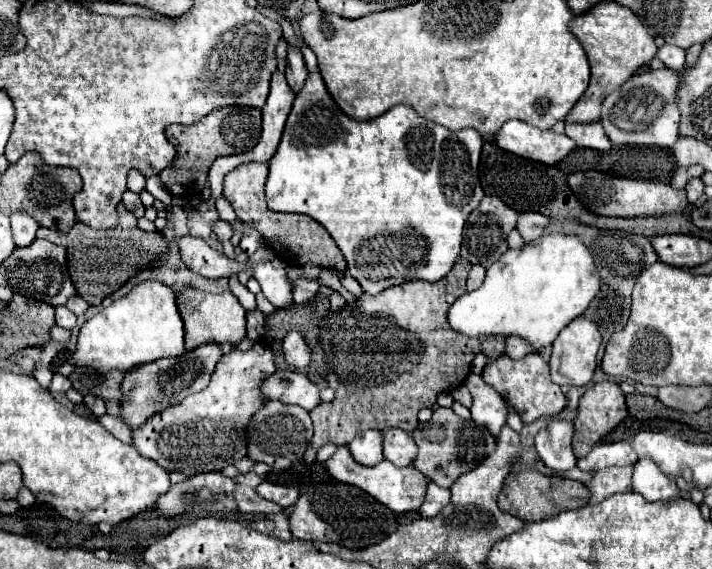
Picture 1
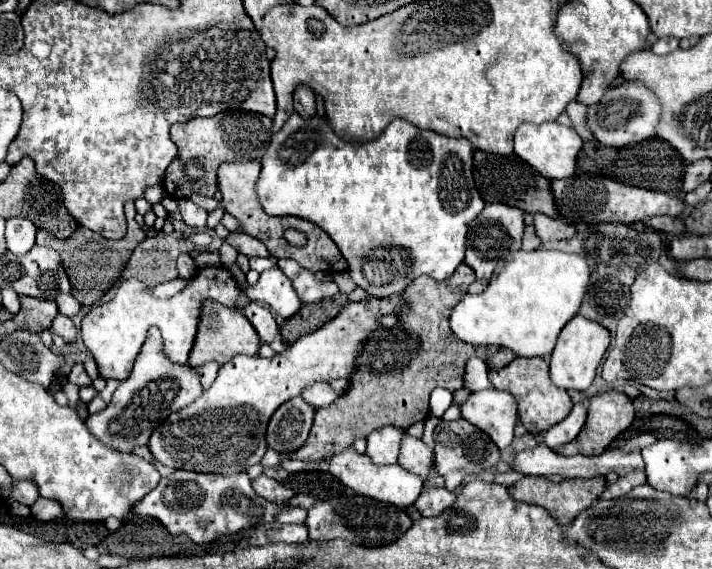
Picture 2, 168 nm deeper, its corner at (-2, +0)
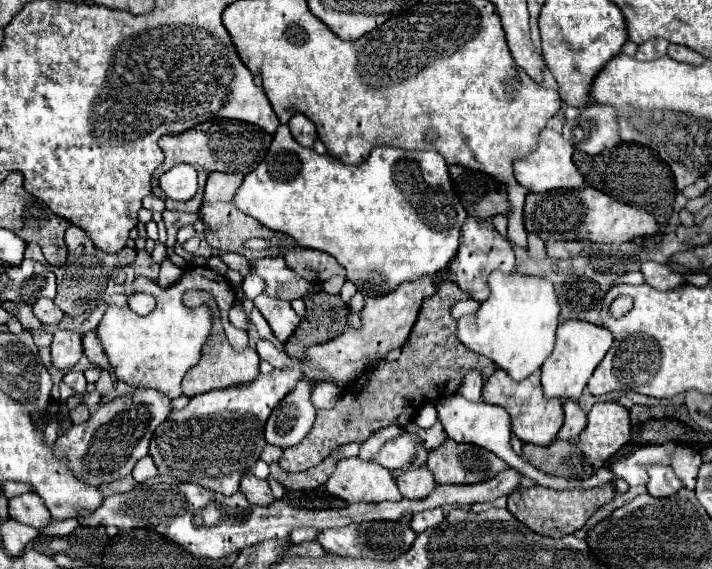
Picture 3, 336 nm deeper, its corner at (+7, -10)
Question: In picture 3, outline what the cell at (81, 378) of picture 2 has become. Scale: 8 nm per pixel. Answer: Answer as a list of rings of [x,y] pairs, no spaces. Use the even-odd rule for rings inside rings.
[[[66,371],[62,379],[68,387],[72,387],[76,393],[86,393],[86,379],[82,371]]]

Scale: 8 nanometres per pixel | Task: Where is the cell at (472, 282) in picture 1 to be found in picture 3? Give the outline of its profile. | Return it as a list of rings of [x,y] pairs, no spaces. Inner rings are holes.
[[[464,299],[464,301],[458,301],[452,309],[450,309],[450,313],[452,313],[452,317],[454,319],[460,319],[462,315],[468,315],[468,313],[474,313],[476,309],[478,309],[478,301],[474,301],[474,299]]]

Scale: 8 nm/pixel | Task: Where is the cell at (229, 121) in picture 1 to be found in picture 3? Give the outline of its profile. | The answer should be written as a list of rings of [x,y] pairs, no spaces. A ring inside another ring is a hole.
[[[214,119],[214,121],[206,121],[202,125],[196,125],[194,129],[188,129],[184,133],[178,135],[166,135],[160,139],[160,149],[164,151],[166,159],[158,169],[158,175],[162,175],[164,171],[172,169],[178,163],[188,163],[194,165],[198,171],[198,179],[200,179],[200,187],[198,193],[188,199],[188,201],[174,201],[168,199],[166,193],[160,189],[158,181],[152,183],[152,193],[156,197],[160,197],[166,203],[166,209],[174,209],[174,211],[198,211],[202,205],[202,197],[204,197],[204,185],[206,179],[212,171],[224,171],[224,173],[250,173],[266,155],[268,147],[272,143],[272,135],[268,135],[266,131],[262,131],[256,125],[248,125],[244,121],[228,121],[228,119]]]

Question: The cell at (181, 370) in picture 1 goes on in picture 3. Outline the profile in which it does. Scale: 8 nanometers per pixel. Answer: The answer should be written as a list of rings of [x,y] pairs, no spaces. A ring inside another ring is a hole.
[[[138,387],[134,393],[118,395],[100,405],[86,423],[74,425],[56,439],[56,455],[66,457],[74,475],[90,485],[106,485],[132,473],[136,461],[148,455],[148,445],[154,429],[172,413],[172,399],[148,387]]]

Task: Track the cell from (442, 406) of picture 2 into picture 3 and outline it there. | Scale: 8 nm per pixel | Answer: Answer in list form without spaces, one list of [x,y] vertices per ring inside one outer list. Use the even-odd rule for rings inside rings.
[[[424,403],[420,409],[418,409],[418,413],[416,413],[416,425],[418,427],[422,427],[422,429],[430,429],[430,427],[434,427],[434,423],[436,423],[436,419],[438,419],[438,413],[436,413],[436,407],[432,405],[432,403]]]

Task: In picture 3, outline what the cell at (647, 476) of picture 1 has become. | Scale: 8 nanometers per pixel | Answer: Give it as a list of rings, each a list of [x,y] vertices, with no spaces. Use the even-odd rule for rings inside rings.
[[[652,465],[648,467],[648,493],[652,497],[670,497],[682,489],[682,481],[676,477],[670,465]]]

